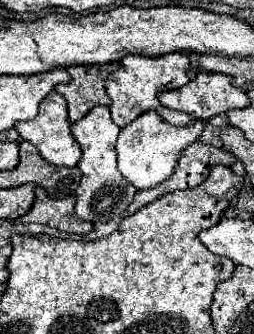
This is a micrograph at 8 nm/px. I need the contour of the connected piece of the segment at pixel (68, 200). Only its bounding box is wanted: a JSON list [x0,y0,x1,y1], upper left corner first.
[21,189,93,233]

